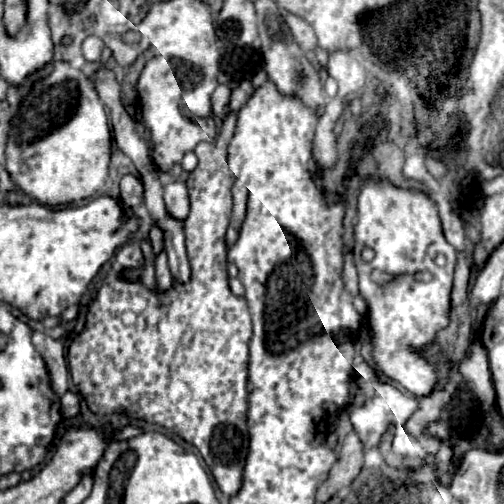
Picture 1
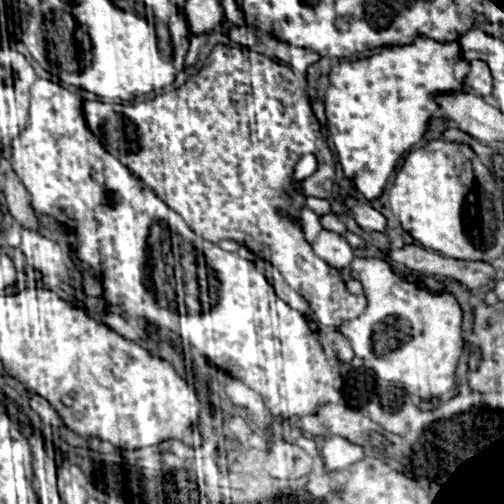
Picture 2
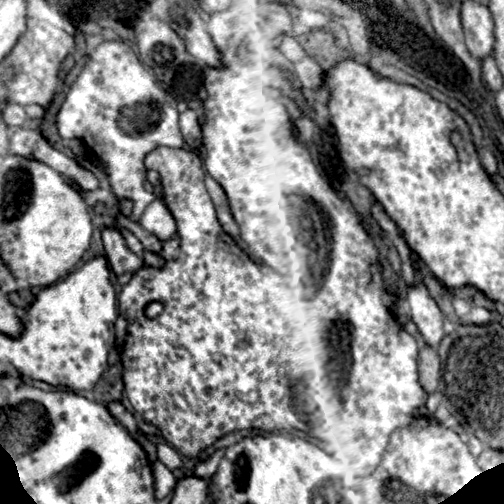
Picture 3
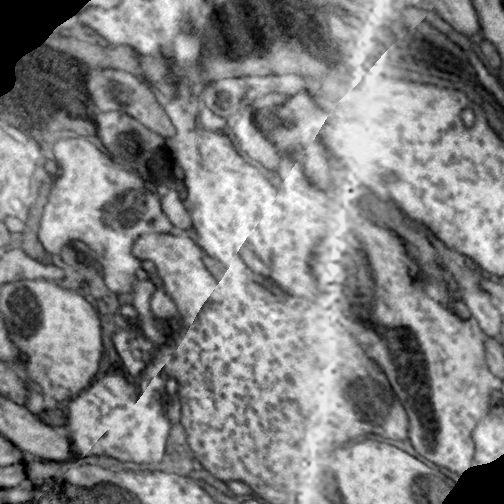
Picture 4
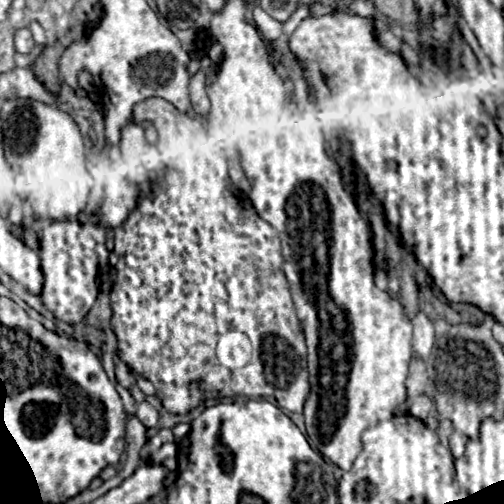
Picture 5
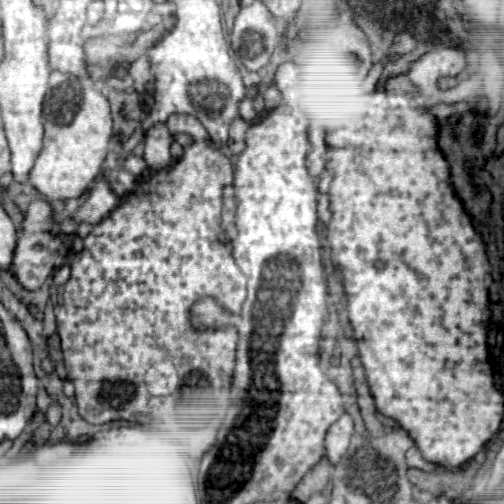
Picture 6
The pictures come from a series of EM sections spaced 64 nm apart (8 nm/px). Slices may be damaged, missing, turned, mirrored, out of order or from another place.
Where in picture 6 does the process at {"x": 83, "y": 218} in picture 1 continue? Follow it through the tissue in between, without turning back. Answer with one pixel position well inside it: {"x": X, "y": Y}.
{"x": 36, "y": 258}

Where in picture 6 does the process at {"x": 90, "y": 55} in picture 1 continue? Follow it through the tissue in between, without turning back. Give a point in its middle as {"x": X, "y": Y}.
{"x": 96, "y": 11}

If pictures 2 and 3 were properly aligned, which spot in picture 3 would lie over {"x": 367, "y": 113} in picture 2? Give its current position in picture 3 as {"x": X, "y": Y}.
{"x": 76, "y": 334}

